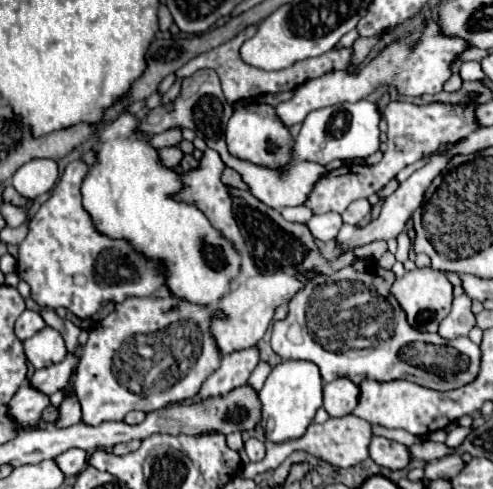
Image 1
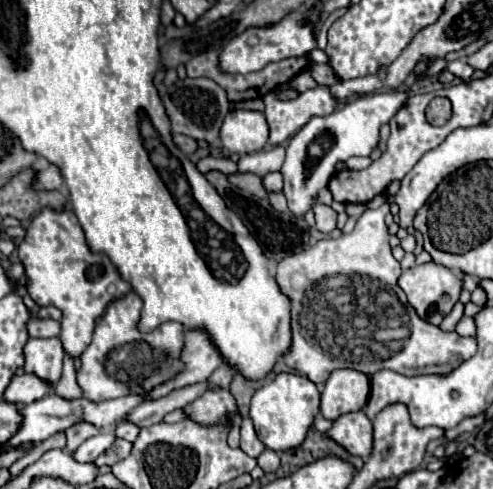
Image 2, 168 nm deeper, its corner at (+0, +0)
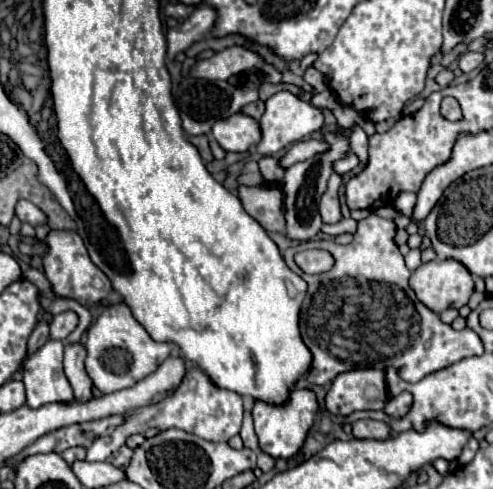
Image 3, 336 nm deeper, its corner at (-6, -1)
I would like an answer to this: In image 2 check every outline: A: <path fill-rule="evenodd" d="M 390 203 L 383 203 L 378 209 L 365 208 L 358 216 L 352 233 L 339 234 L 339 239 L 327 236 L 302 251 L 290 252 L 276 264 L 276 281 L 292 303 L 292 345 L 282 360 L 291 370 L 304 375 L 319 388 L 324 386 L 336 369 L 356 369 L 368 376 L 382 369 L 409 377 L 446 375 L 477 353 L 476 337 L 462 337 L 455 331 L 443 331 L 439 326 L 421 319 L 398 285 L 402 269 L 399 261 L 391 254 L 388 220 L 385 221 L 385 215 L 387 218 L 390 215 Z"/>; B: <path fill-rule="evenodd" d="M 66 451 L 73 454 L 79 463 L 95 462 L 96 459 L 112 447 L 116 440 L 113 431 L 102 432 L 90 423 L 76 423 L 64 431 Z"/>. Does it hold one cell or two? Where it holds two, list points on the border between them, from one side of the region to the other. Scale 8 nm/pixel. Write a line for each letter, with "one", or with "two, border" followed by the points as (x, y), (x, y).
A: one
B: two, border (101, 431), (89, 436), (71, 453)

